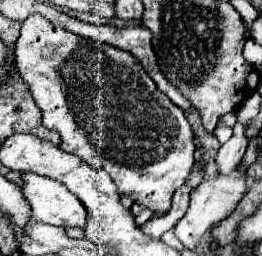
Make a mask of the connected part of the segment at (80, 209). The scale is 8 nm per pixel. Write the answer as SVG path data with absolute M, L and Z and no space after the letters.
M33 172L21 174L21 192L31 206L29 224L51 224L51 226L81 226L87 224L87 212L81 200L69 192L59 180L39 176Z

